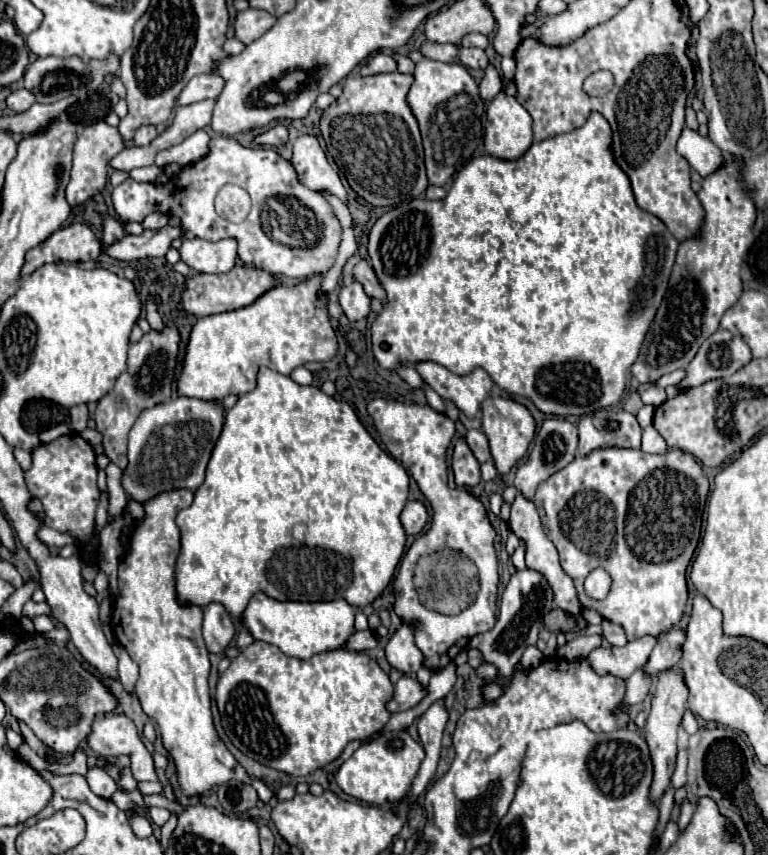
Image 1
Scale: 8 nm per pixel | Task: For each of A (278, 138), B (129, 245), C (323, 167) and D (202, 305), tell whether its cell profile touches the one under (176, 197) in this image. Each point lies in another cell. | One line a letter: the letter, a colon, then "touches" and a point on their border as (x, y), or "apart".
A: touches (267, 146)
B: touches (182, 230)
C: touches (298, 180)
D: touches (260, 269)

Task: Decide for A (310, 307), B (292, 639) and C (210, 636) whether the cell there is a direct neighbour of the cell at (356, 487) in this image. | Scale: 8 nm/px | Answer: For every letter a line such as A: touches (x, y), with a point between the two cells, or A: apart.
A: touches (257, 375)
B: touches (294, 600)
C: touches (224, 607)

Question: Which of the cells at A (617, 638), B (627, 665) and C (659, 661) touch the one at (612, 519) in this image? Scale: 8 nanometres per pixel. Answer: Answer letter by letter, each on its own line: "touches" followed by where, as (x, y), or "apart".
A: touches (618, 625)
B: touches (643, 636)
C: touches (668, 630)

